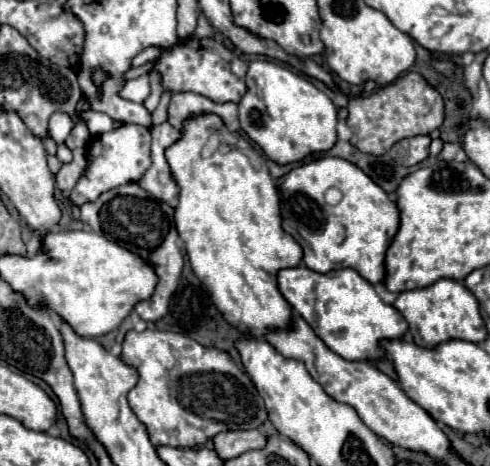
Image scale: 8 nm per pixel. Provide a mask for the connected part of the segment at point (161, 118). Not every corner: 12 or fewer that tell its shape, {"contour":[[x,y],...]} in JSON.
{"contour":[[164,91],[160,103],[152,113],[152,124],[167,121],[172,92]]}

